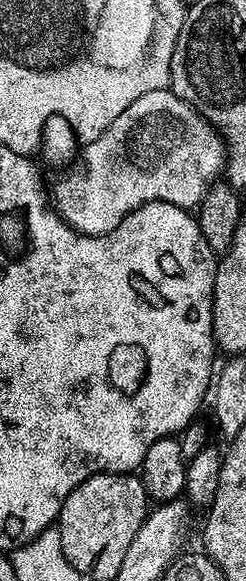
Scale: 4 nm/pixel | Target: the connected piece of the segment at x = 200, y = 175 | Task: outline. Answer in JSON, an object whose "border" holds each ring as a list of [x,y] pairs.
{"border":[[[162,88],[141,94],[129,110],[124,110],[115,119],[113,126],[103,131],[101,138],[83,144],[77,159],[66,169],[68,172],[55,185],[50,185],[49,200],[73,231],[97,238],[113,230],[130,212],[149,202],[160,200],[178,208],[194,209],[211,185],[224,175],[226,165],[227,145],[218,129],[195,106]]]}

